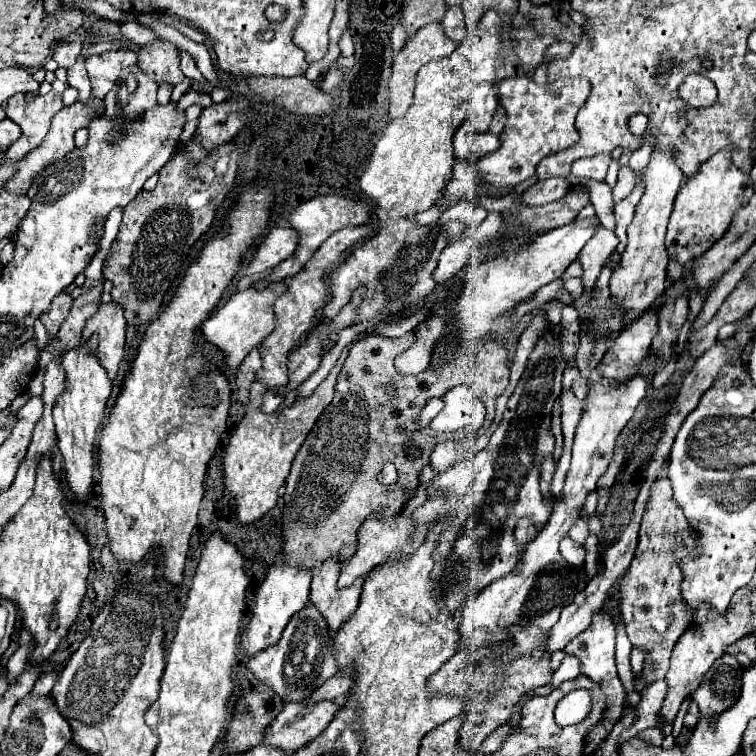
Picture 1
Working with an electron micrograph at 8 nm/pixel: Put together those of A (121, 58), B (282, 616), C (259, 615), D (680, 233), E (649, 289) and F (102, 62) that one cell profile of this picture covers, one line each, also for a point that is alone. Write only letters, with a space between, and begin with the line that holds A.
A F
B C
D
E

